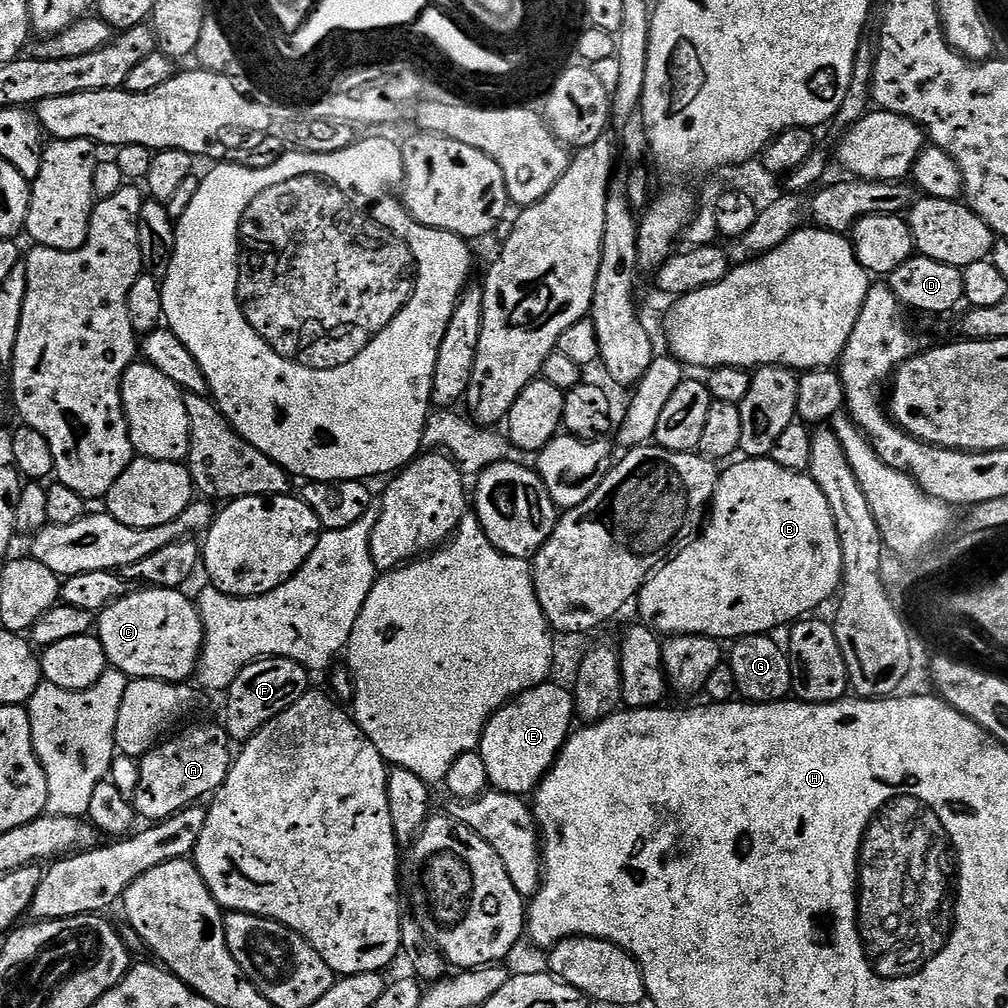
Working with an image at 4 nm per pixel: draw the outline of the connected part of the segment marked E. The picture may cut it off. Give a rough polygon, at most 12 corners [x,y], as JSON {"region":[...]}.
{"region":[[552,683],[488,719],[495,791],[531,797],[568,741],[576,701]]}

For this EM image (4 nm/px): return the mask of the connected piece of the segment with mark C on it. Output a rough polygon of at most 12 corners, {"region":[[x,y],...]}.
{"region":[[178,588],[129,591],[98,616],[115,671],[183,684],[204,627]]}

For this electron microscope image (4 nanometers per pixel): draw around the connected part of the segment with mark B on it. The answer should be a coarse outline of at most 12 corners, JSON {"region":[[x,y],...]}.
{"region":[[721,471],[699,535],[640,589],[668,638],[735,642],[839,593],[811,476]]}

